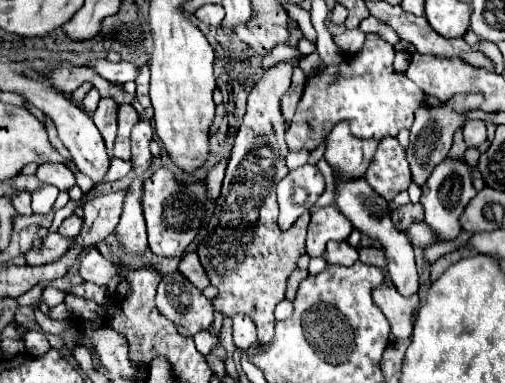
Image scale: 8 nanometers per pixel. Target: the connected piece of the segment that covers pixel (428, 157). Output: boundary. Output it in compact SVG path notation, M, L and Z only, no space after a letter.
M464 94L464 96L454 96L452 100L444 102L438 108L420 108L416 110L416 118L414 118L414 126L410 130L410 146L406 150L406 158L410 164L410 172L412 172L412 182L418 184L422 188L422 184L426 182L426 176L430 176L430 170L436 168L438 162L442 162L452 146L452 136L454 132L464 126L466 118L464 114L470 110L476 110L482 104L482 96L480 94Z

